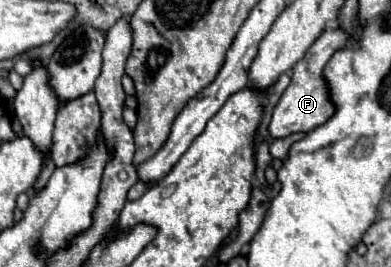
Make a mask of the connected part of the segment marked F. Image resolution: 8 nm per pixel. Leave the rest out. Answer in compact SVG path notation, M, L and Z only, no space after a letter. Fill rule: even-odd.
M340 28L336 30L326 30L320 34L320 38L308 48L304 58L294 64L292 68L292 80L284 94L280 96L278 104L274 106L272 120L268 124L268 134L270 138L286 138L292 132L310 132L310 128L316 128L318 124L324 124L332 114L334 106L330 104L330 96L326 92L326 80L322 80L322 68L326 66L326 60L338 50L344 48L348 42L348 34L342 32Z

